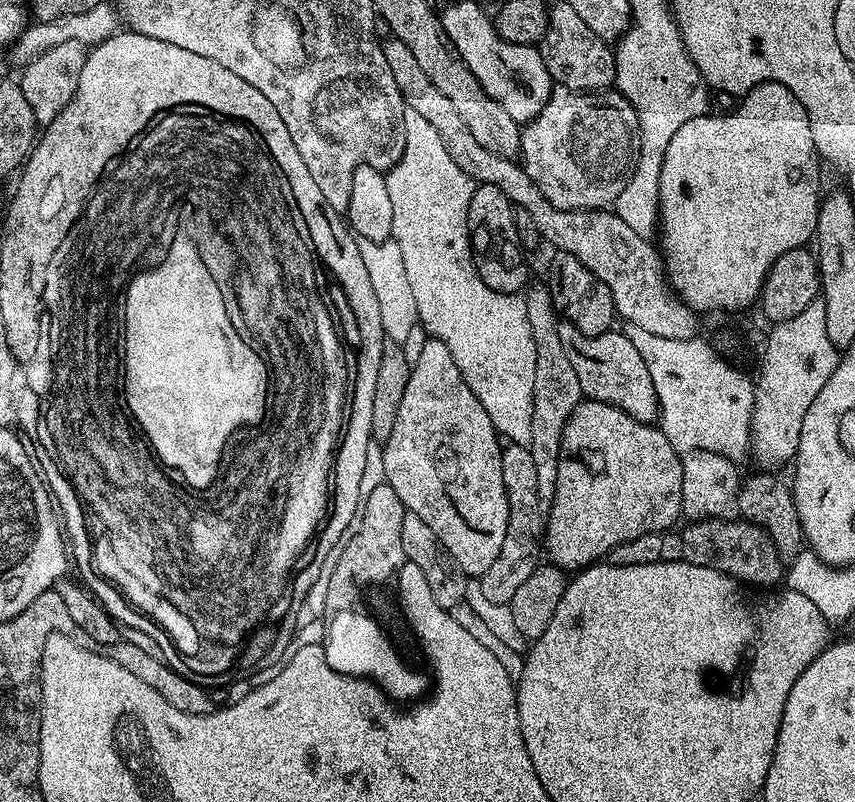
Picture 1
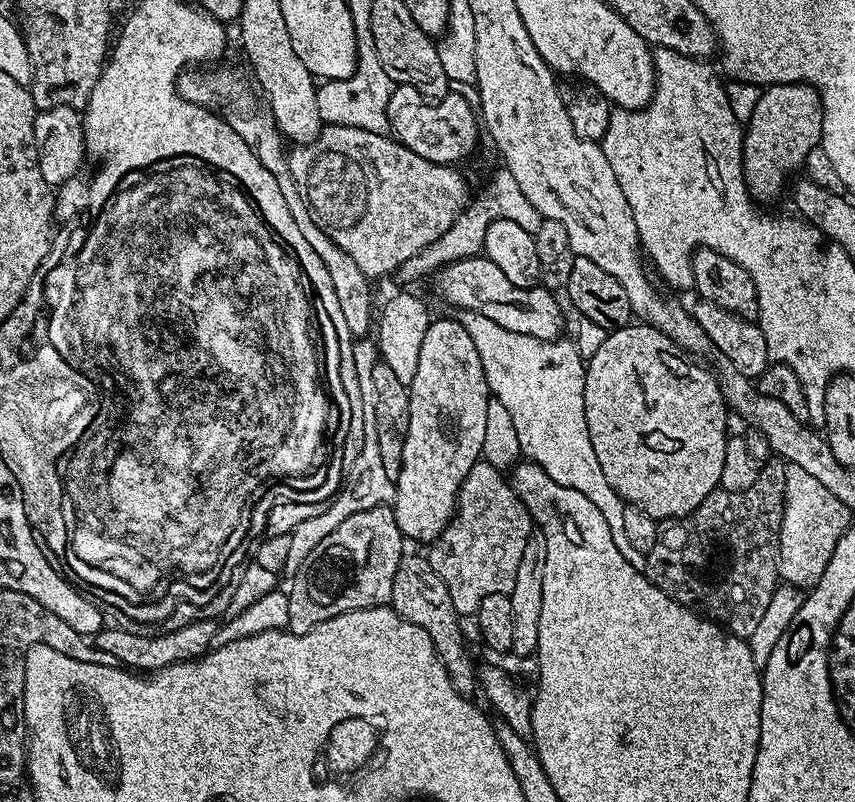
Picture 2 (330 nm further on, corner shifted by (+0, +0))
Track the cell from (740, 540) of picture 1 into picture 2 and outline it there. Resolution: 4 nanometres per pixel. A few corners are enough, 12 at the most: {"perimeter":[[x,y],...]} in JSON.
{"perimeter":[[788,470],[659,521],[642,569],[752,636],[778,586]]}

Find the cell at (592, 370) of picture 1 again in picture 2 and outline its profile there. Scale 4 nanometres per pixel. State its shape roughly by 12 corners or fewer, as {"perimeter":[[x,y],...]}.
{"perimeter":[[481,254],[435,273],[436,292],[511,332],[559,340],[557,297],[519,288]]}

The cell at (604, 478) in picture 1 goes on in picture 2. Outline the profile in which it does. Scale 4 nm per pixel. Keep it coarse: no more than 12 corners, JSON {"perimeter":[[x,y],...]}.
{"perimeter":[[643,322],[586,360],[606,482],[653,520],[720,487],[711,367]]}

